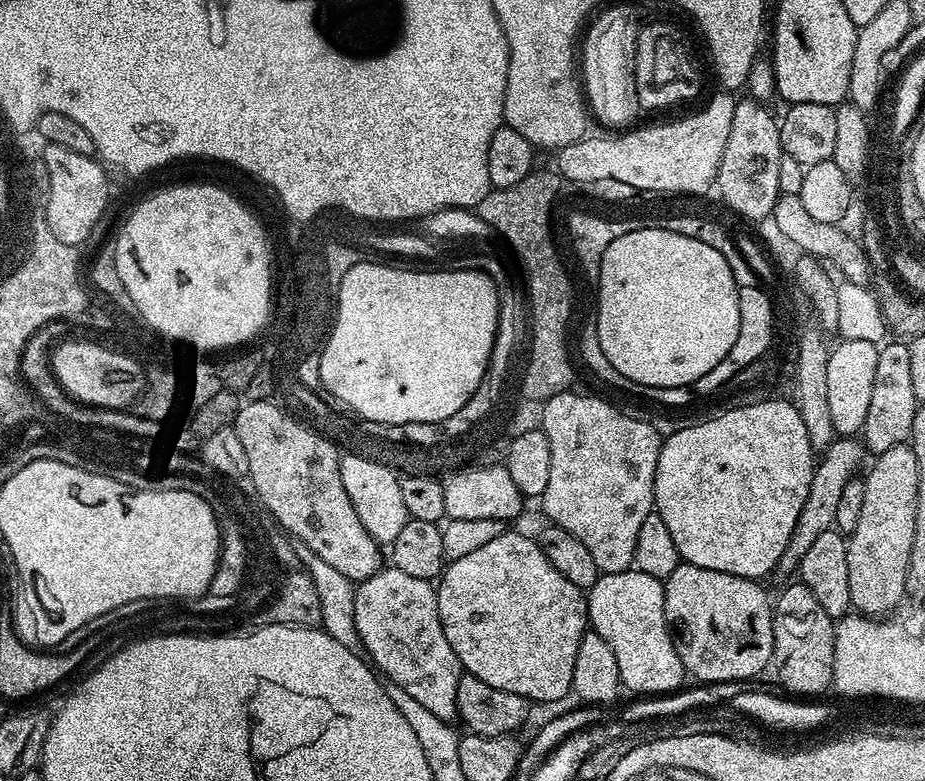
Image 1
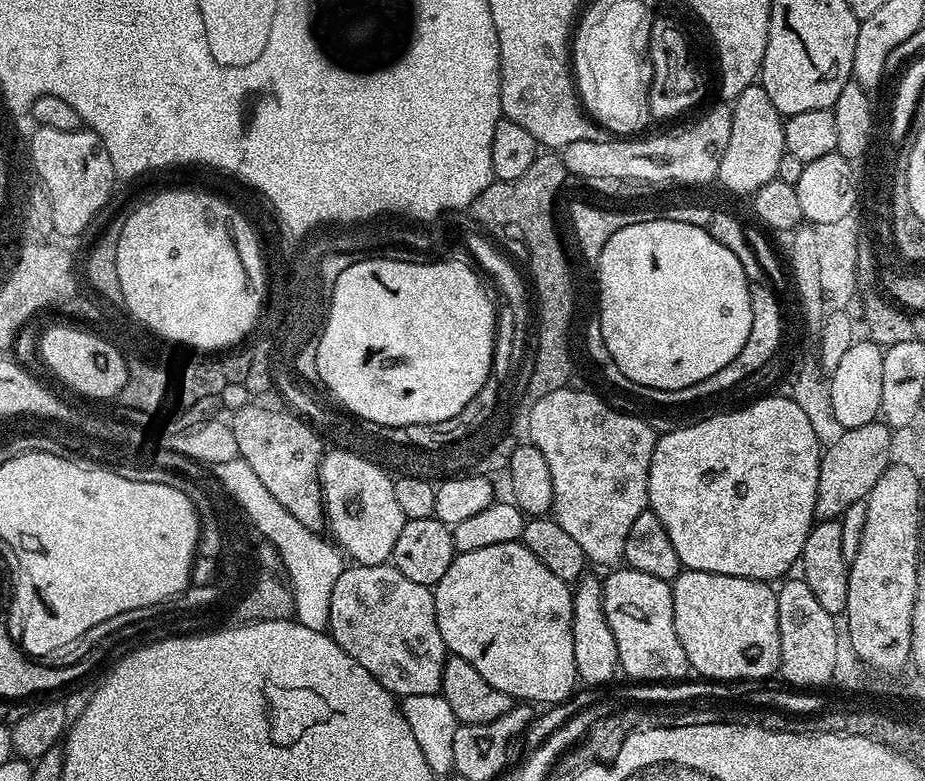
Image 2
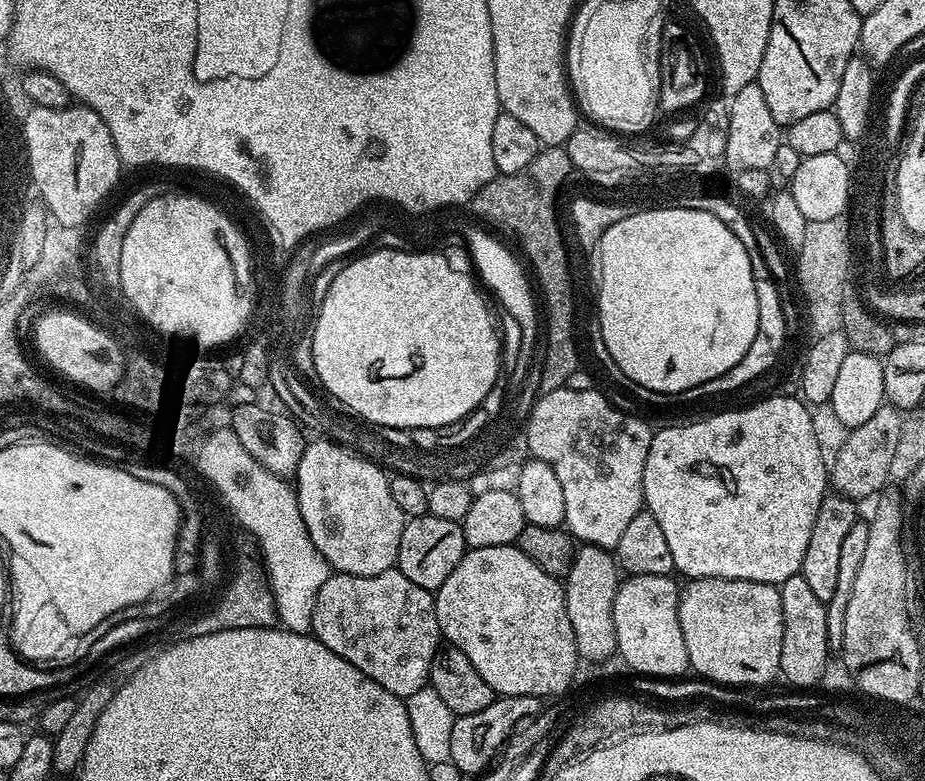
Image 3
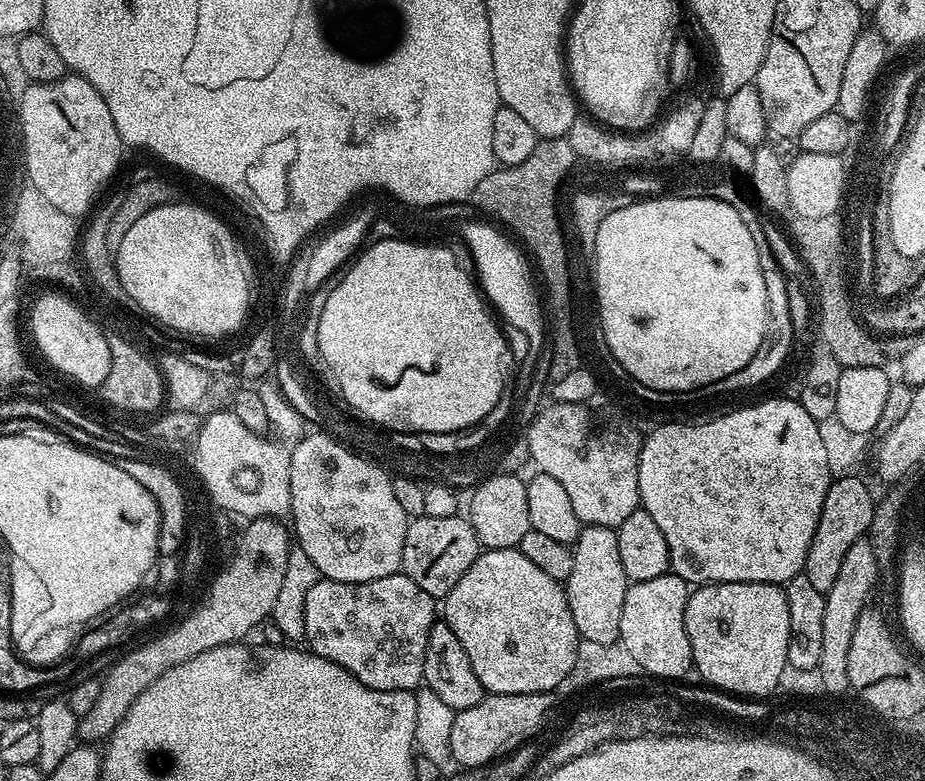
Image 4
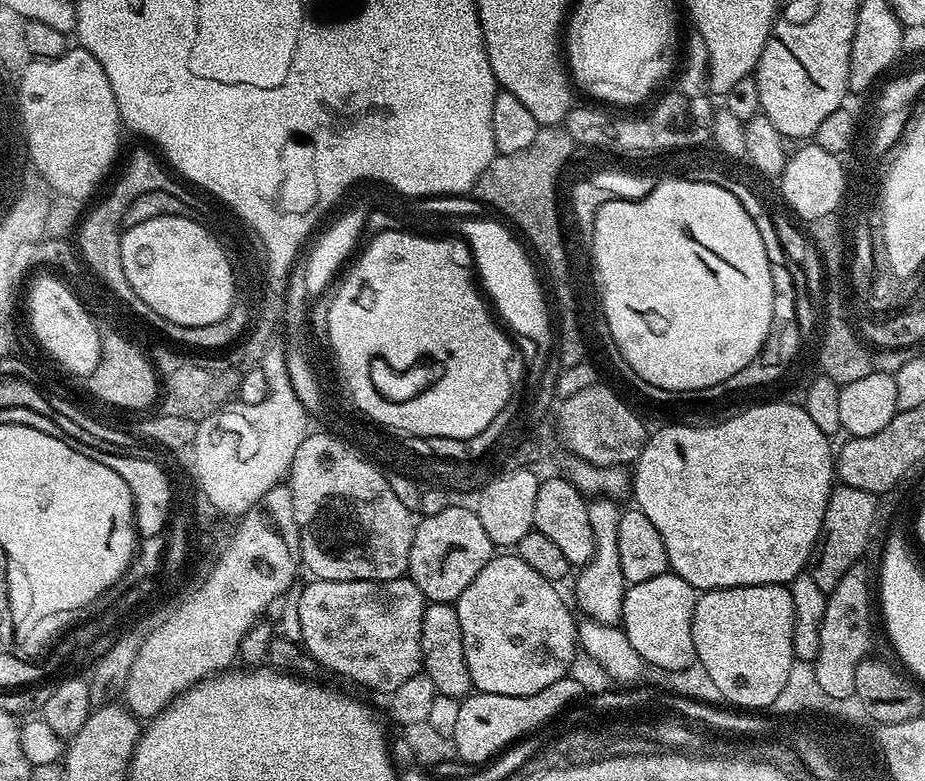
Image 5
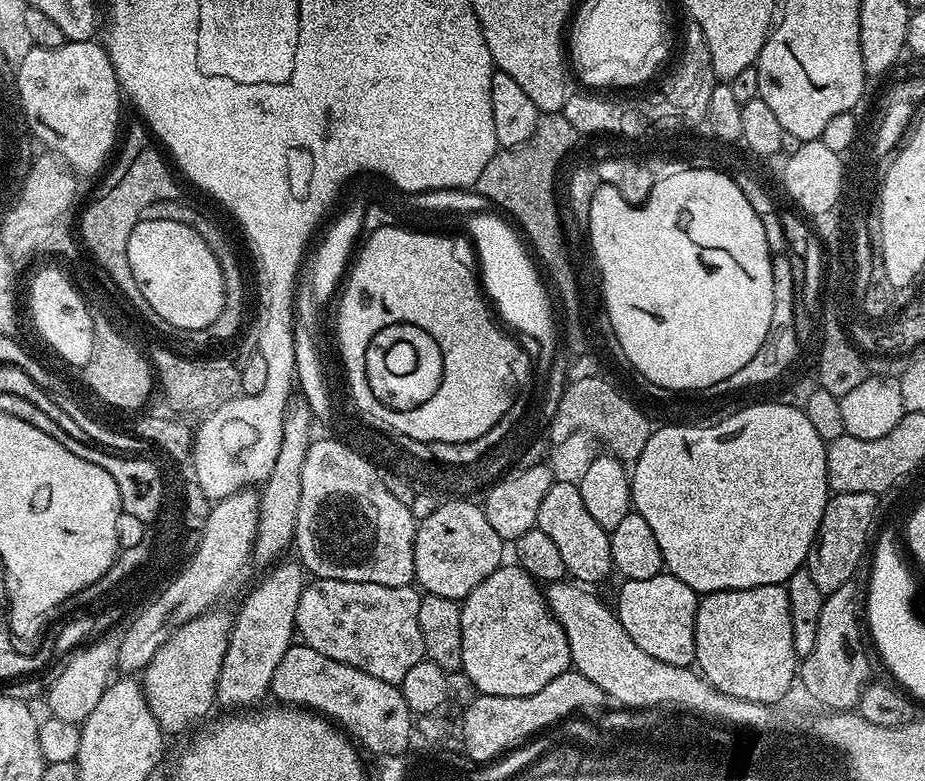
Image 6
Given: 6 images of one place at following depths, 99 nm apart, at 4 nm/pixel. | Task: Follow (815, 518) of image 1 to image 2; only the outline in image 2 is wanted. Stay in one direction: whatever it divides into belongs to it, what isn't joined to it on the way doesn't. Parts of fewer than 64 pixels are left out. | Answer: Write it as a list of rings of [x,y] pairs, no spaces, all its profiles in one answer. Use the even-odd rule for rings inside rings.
[[[879,419],[866,426],[843,429],[841,437],[833,445],[825,447],[820,457],[818,470],[818,494],[814,502],[816,520],[834,520],[843,516],[854,502],[867,500],[870,490],[882,478],[882,474],[893,463],[891,442],[893,429]]]

